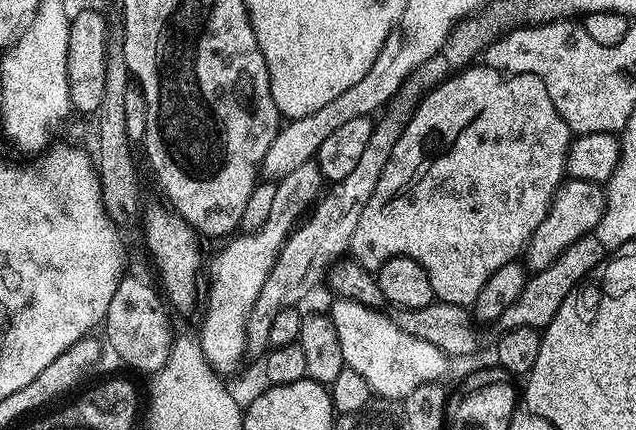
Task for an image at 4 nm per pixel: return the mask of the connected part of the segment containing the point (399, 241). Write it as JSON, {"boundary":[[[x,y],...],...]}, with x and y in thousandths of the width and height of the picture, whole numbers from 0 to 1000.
{"boundary":[[[739,151],[709,174],[714,177],[698,186],[690,202],[678,200],[671,209],[635,309],[629,309],[629,328],[623,328],[623,347],[616,347],[616,365],[610,365],[610,384],[604,384],[604,402],[597,402],[597,421],[591,421],[591,440],[579,477],[572,477],[572,495],[566,495],[560,542],[553,542],[549,591],[557,609],[583,635],[593,633],[604,607],[624,593],[648,598],[648,607],[654,607],[667,626],[667,635],[673,635],[673,653],[679,653],[687,702],[737,716],[748,691],[755,691],[761,653],[767,653],[767,644],[774,644],[774,635],[780,635],[786,616],[810,609],[811,598],[822,591],[843,523],[849,523],[849,514],[858,502],[874,440],[887,423],[890,358],[896,344],[899,307],[881,263],[874,263],[874,244],[868,244],[868,226],[862,226],[862,207],[855,207],[855,188],[849,188],[849,179],[797,174],[763,151]]]}

